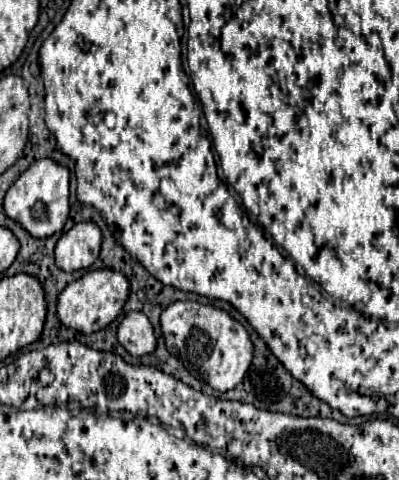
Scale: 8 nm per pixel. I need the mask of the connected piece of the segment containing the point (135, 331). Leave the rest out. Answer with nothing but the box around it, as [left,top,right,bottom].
[118,311,156,357]

